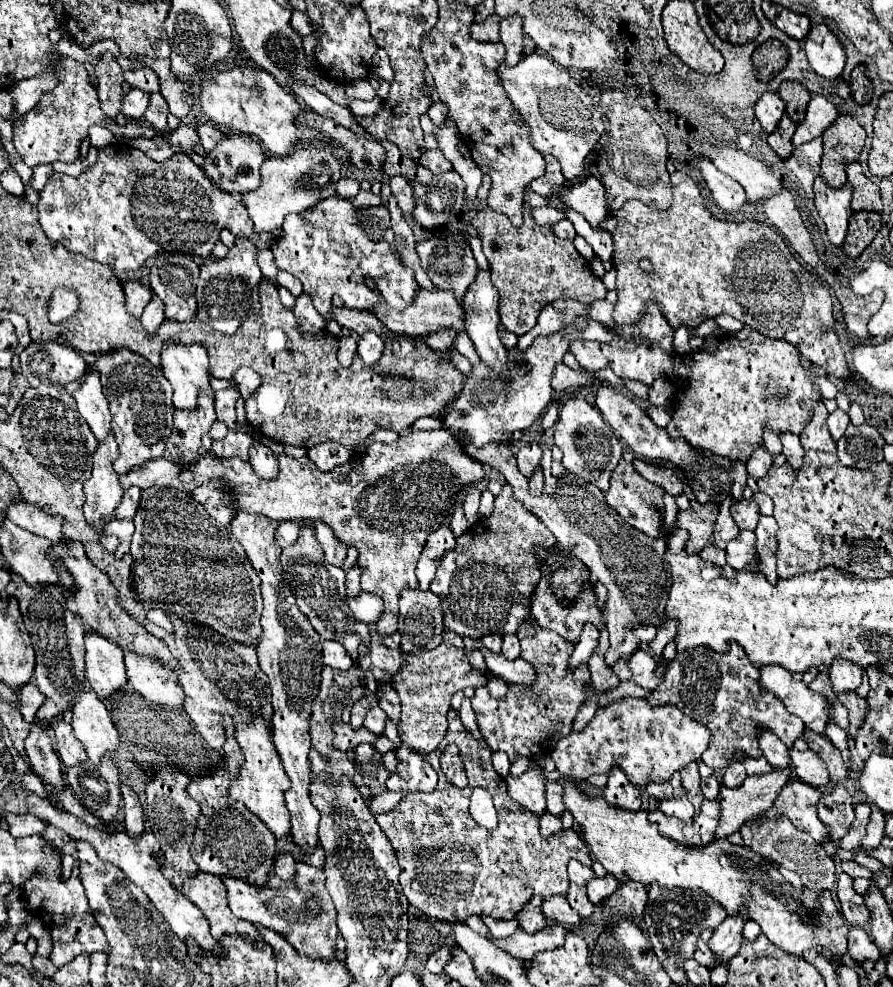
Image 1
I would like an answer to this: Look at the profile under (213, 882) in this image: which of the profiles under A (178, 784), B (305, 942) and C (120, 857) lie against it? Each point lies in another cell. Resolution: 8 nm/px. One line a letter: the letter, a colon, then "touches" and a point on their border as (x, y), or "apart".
A: touches (188, 880)
B: touches (231, 909)
C: touches (199, 910)

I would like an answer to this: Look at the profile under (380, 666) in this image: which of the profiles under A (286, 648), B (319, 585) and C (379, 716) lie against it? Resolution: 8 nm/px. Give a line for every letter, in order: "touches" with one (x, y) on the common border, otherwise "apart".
A: apart
B: touches (362, 645)
C: apart

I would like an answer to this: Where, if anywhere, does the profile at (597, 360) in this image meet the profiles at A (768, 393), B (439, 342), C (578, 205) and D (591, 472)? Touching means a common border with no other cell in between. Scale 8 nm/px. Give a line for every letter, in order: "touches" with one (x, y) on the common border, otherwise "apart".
A: touches (604, 354)
B: apart
C: apart
D: apart

